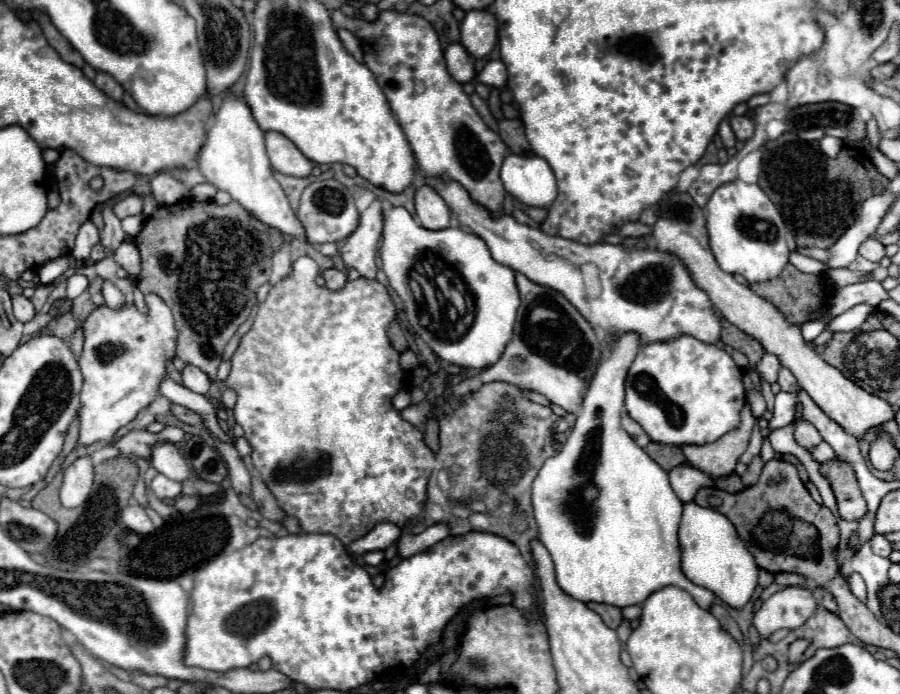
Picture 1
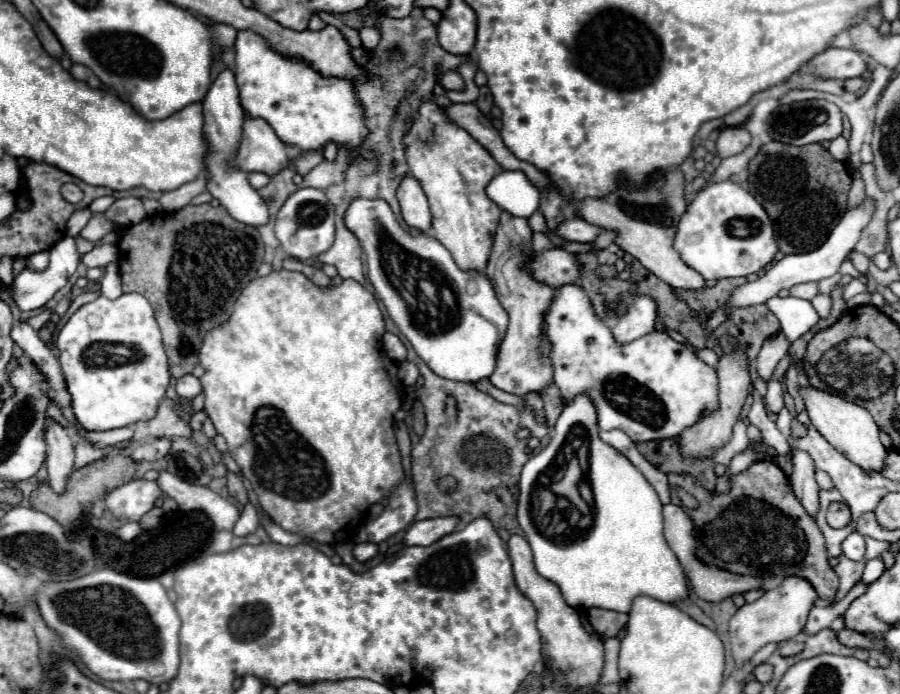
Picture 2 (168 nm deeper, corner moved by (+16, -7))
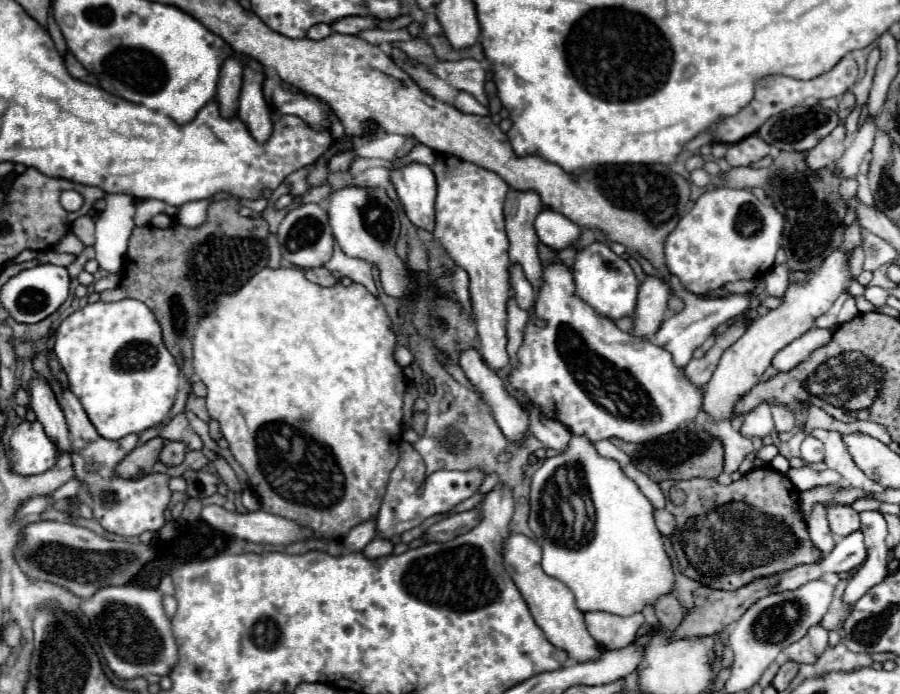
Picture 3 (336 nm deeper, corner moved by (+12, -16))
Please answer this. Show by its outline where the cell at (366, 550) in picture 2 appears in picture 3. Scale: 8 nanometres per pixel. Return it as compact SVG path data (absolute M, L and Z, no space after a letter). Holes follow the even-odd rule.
M374 538L374 540L364 548L364 554L376 558L376 556L388 556L388 554L392 554L392 550L394 550L394 546L392 546L390 540Z

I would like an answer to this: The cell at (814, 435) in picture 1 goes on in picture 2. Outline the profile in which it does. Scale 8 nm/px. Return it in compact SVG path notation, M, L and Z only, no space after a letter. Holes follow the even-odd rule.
M792 447L790 483L798 501L814 517L818 511L818 489L820 489L814 479L814 461L806 451L796 449L796 447Z

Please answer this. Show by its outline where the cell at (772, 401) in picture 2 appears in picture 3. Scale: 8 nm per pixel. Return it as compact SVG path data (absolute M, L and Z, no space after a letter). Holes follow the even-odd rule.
M772 406L772 416L776 424L776 432L792 432L796 428L794 414L784 406Z

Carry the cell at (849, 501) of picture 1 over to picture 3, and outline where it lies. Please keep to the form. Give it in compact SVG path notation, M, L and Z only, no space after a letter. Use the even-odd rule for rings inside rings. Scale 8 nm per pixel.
M832 508L828 520L830 520L830 530L836 536L848 536L860 528L858 512L854 508Z

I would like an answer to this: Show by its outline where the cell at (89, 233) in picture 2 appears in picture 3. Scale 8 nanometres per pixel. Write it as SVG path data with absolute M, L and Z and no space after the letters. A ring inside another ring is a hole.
M68 232L58 244L54 244L52 246L52 250L58 250L58 252L70 252L70 254L80 254L82 250L84 250L84 244L72 234L72 232Z

